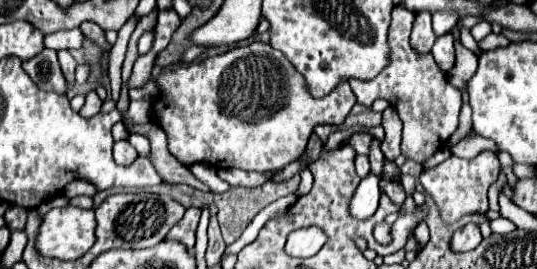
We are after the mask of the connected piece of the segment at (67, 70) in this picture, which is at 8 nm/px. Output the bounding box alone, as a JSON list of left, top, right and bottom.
[58,50,76,84]

